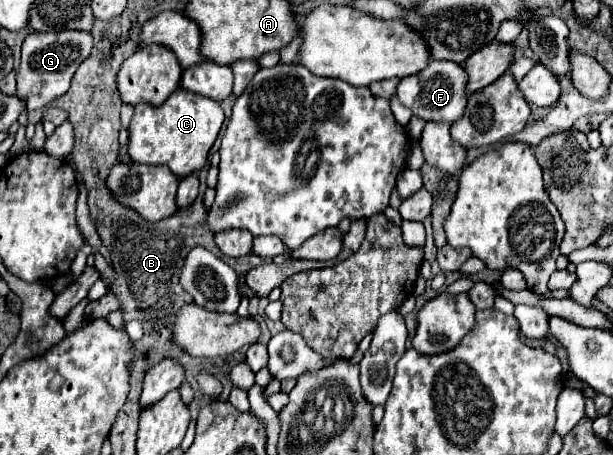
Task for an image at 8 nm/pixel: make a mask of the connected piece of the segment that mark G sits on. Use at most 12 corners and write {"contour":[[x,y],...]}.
{"contour":[[88,31],[28,33],[18,97],[28,111],[70,89]]}

